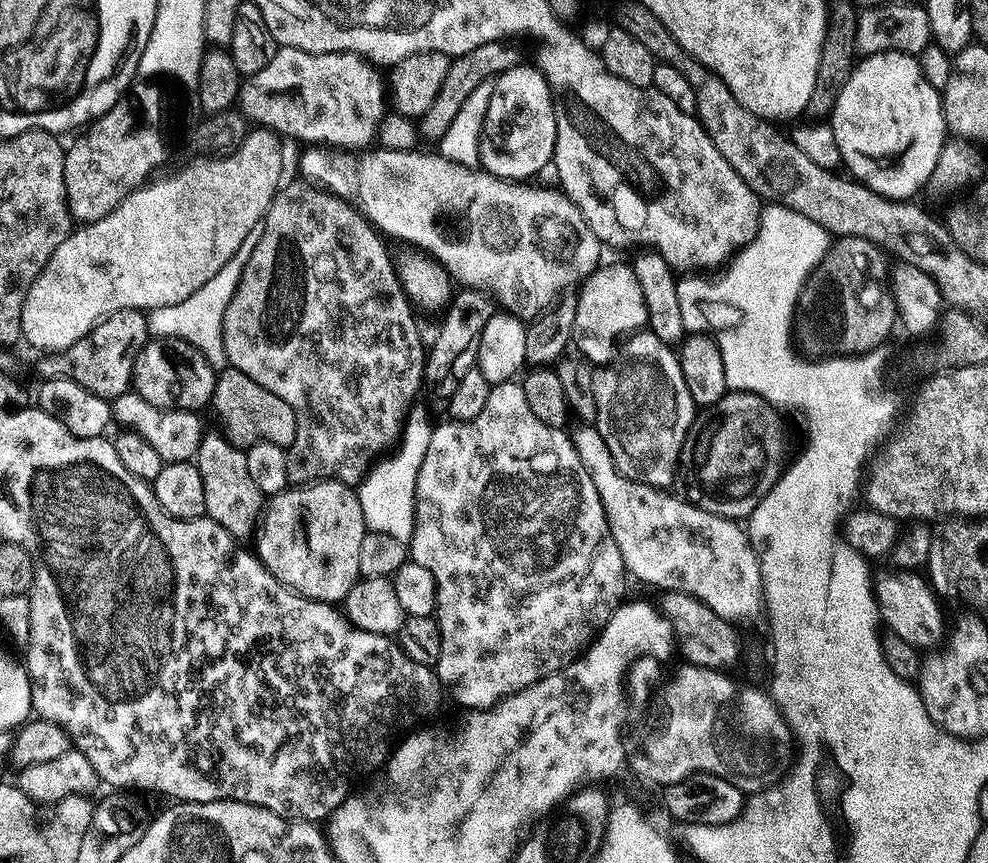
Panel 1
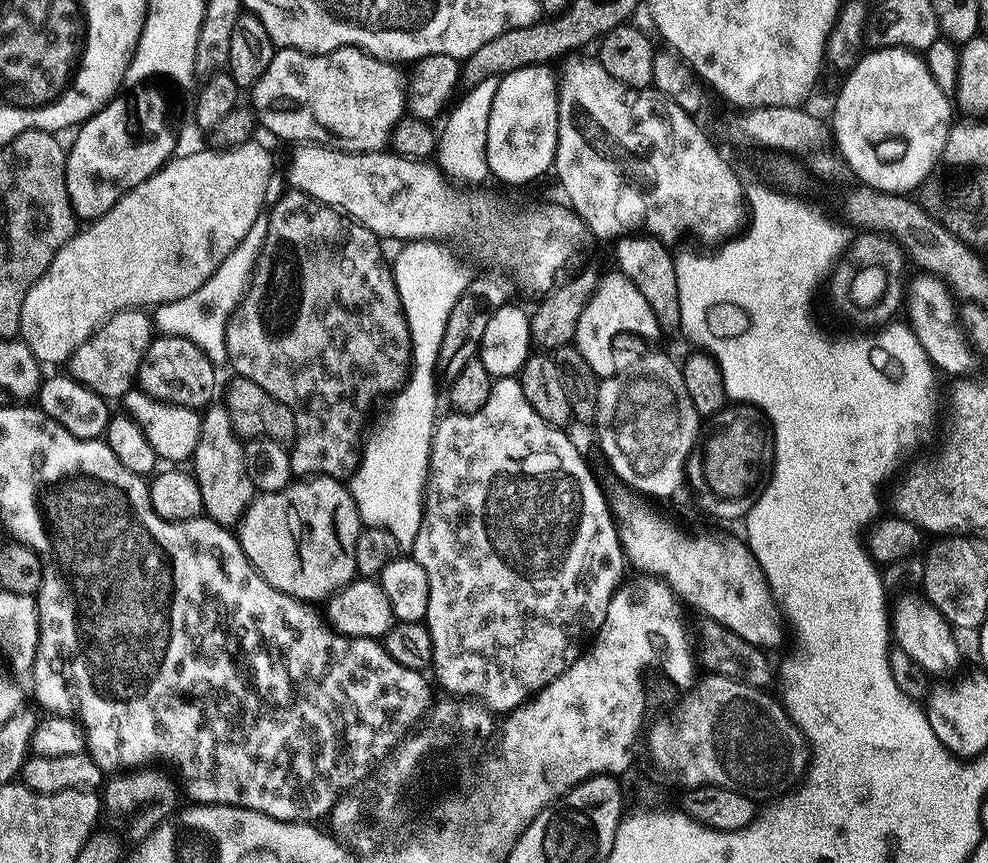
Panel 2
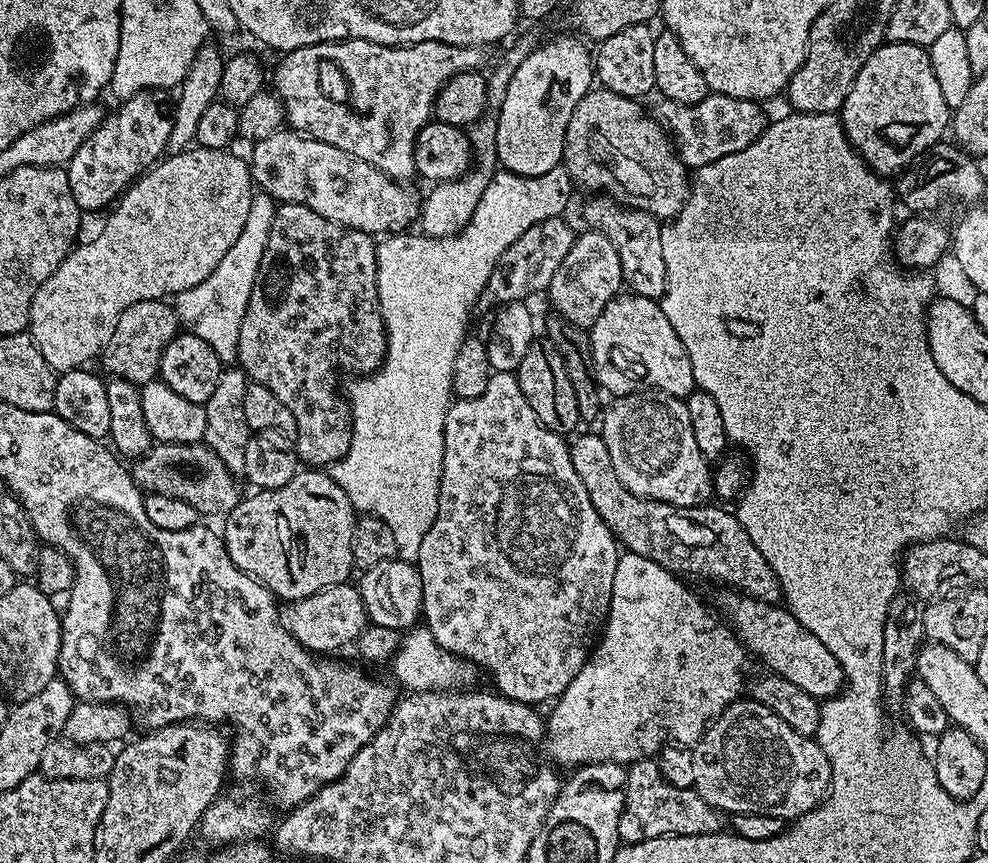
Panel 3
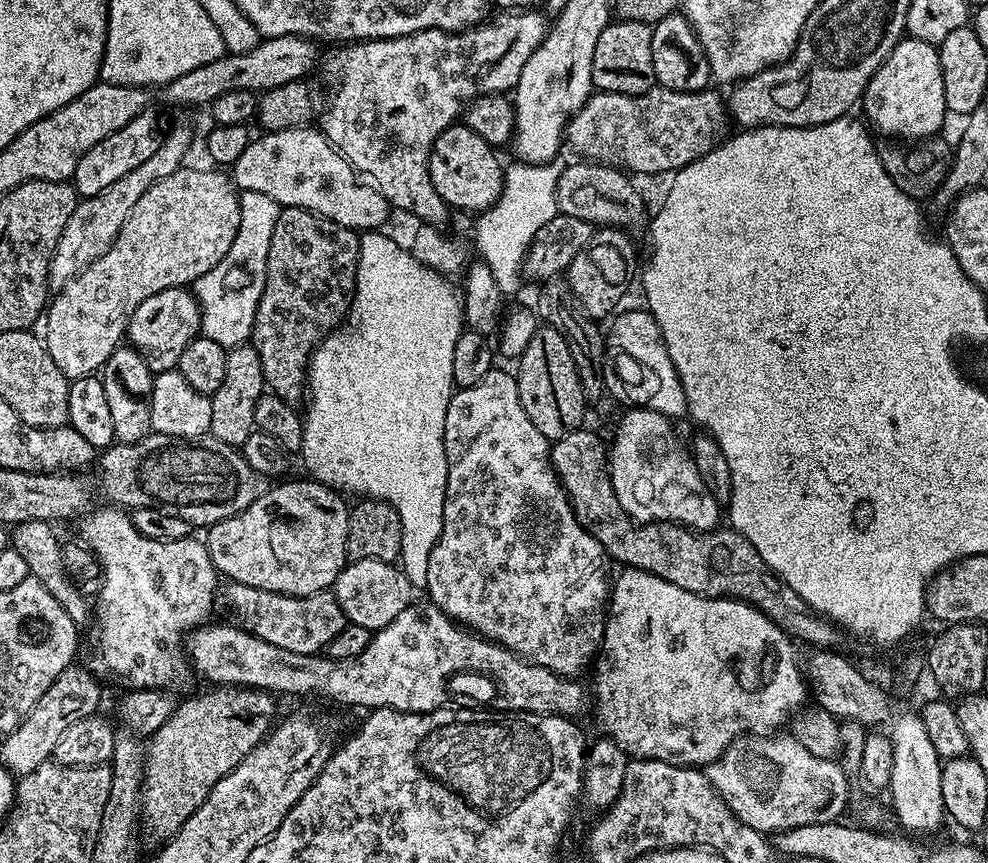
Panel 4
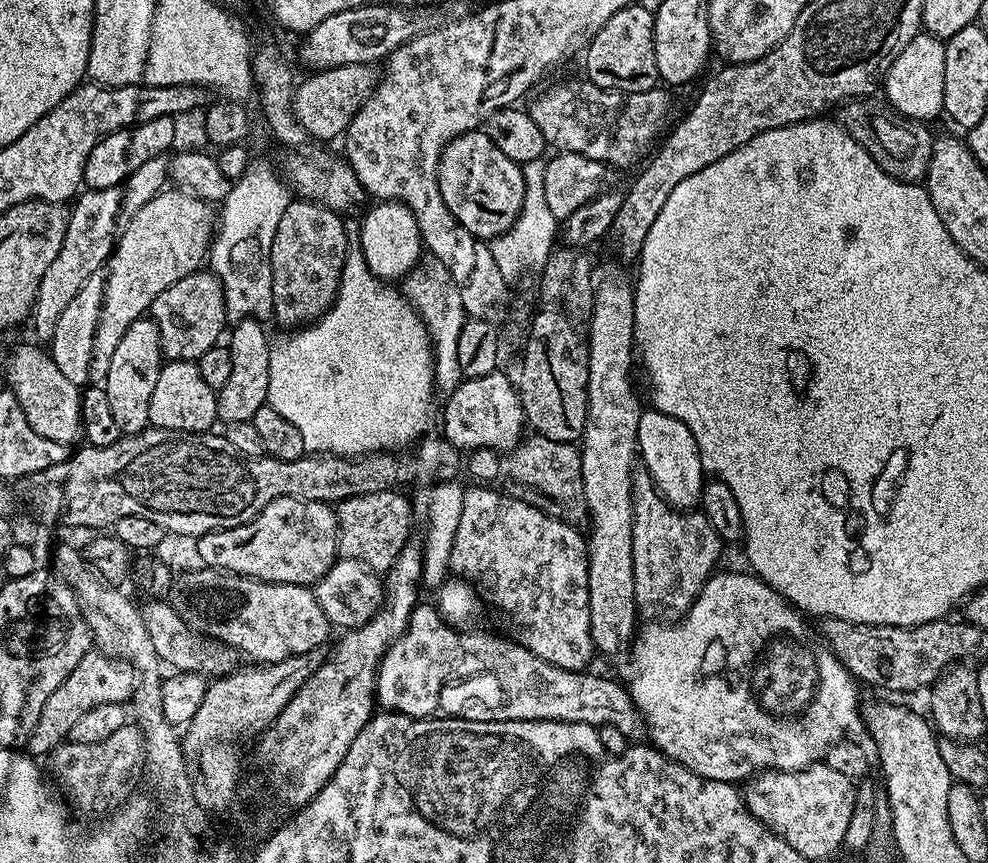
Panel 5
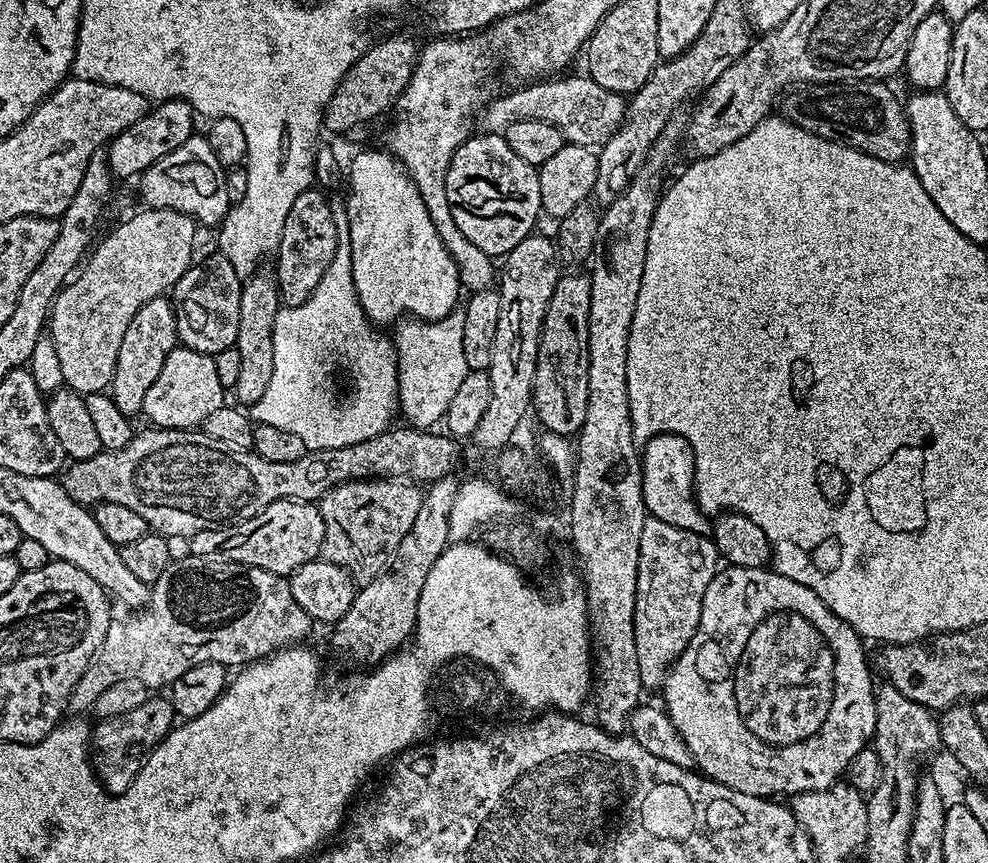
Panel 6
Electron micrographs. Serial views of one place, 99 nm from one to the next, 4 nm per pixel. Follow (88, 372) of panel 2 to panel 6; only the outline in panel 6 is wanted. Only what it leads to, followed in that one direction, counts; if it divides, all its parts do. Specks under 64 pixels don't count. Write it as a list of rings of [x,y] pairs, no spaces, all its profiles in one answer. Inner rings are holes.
[[[219,254],[208,256],[204,261],[193,263],[170,289],[172,309],[176,315],[176,338],[183,347],[198,350],[207,356],[217,356],[222,350],[233,347],[238,338],[238,302],[242,278],[230,266],[230,262]]]

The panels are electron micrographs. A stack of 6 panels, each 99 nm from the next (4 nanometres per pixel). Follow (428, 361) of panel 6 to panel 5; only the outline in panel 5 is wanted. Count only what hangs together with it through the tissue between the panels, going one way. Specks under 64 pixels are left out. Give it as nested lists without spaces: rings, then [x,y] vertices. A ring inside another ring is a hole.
[[[427,257],[421,264],[416,265],[400,282],[401,295],[420,315],[420,319],[428,328],[428,334],[433,345],[433,381],[435,387],[444,394],[450,394],[460,381],[463,380],[461,367],[458,364],[458,337],[462,326],[468,317],[465,306],[459,295],[458,284],[450,277],[446,266],[437,259]]]

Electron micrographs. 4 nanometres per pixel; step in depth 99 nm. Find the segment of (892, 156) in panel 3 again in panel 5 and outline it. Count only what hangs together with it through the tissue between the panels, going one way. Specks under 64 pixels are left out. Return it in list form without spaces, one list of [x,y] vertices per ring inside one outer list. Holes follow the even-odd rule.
[[[919,31],[910,42],[906,42],[906,50],[894,58],[888,73],[882,81],[882,96],[896,112],[908,116],[912,120],[932,122],[944,110],[944,87],[946,86],[946,50],[945,41]]]

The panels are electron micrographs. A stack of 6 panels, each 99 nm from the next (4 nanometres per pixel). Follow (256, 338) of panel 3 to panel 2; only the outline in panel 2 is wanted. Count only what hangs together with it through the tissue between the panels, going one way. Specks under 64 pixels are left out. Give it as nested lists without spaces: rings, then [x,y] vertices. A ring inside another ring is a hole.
[[[288,190],[288,193],[273,206],[272,213],[270,212],[271,208],[266,216],[268,221],[266,242],[256,260],[256,269],[253,270],[252,278],[248,282],[248,291],[240,299],[240,305],[233,310],[232,317],[228,319],[226,326],[228,364],[230,368],[233,368],[231,371],[235,375],[250,378],[250,382],[258,382],[258,386],[262,386],[266,394],[278,398],[278,402],[282,402],[294,414],[296,439],[290,448],[290,466],[293,477],[332,476],[335,480],[343,481],[351,477],[357,465],[360,464],[362,433],[365,431],[364,419],[367,418],[372,403],[379,396],[386,395],[387,397],[403,388],[405,380],[408,379],[412,361],[412,339],[408,334],[408,323],[400,306],[391,267],[386,260],[384,264],[384,252],[380,249],[381,237],[375,236],[370,229],[353,220],[351,216],[337,209],[327,208],[314,198],[295,190]],[[213,402],[203,409],[198,446],[192,455],[190,467],[198,482],[198,490],[202,490],[203,515],[225,526],[239,525],[244,511],[252,505],[254,489],[246,474],[244,444],[237,436],[223,403]]]

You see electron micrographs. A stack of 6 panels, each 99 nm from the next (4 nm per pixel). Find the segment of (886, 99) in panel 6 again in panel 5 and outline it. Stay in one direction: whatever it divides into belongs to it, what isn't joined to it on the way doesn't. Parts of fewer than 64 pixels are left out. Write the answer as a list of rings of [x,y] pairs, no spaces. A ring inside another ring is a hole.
[[[879,95],[857,96],[856,99],[847,101],[839,109],[838,123],[848,131],[878,162],[878,166],[895,180],[907,184],[920,184],[928,174],[928,159],[932,156],[932,141],[934,132],[922,120],[912,120],[896,112],[887,100]]]

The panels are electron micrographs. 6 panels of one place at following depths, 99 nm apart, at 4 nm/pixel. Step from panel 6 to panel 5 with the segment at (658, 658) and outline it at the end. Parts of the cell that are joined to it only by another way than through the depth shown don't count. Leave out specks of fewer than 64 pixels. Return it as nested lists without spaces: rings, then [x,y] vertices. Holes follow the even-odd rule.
[[[644,470],[632,474],[632,565],[634,566],[634,590],[636,602],[641,609],[657,608],[660,612],[688,611],[704,589],[704,583],[713,575],[716,563],[720,560],[720,535],[710,526],[703,512],[699,510],[679,511],[659,495],[652,477]]]

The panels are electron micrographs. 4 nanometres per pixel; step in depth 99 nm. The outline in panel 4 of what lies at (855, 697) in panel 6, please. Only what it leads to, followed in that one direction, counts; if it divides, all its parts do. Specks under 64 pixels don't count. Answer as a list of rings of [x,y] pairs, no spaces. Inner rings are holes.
[[[625,567],[621,572],[624,573],[622,573],[617,580],[615,577],[614,587],[611,589],[608,607],[606,609],[606,627],[604,629],[602,655],[595,661],[594,664],[594,669],[596,668],[596,696],[594,692],[594,704],[596,700],[596,720],[602,727],[605,728],[606,731],[608,731],[605,732],[607,739],[613,740],[614,743],[616,743],[617,746],[623,750],[623,752],[628,753],[629,757],[639,758],[642,760],[661,760],[667,764],[678,764],[681,766],[707,766],[716,761],[716,759],[718,759],[718,757],[720,757],[721,754],[723,754],[723,752],[731,746],[733,740],[745,734],[751,734],[753,736],[766,736],[769,734],[779,733],[781,729],[783,729],[780,727],[782,727],[784,723],[785,727],[785,725],[787,725],[789,721],[791,721],[793,717],[795,717],[797,713],[799,713],[801,709],[809,703],[807,700],[810,700],[810,684],[806,679],[805,669],[802,667],[802,656],[800,660],[799,654],[796,653],[795,646],[797,647],[797,645],[794,643],[792,637],[783,632],[782,629],[780,629],[780,627],[769,618],[769,616],[762,614],[757,608],[755,608],[755,606],[748,604],[745,600],[737,600],[726,596],[699,596],[690,590],[682,590],[678,586],[674,586],[670,582],[666,582],[662,578],[658,578],[652,572],[647,572],[644,568]]]

